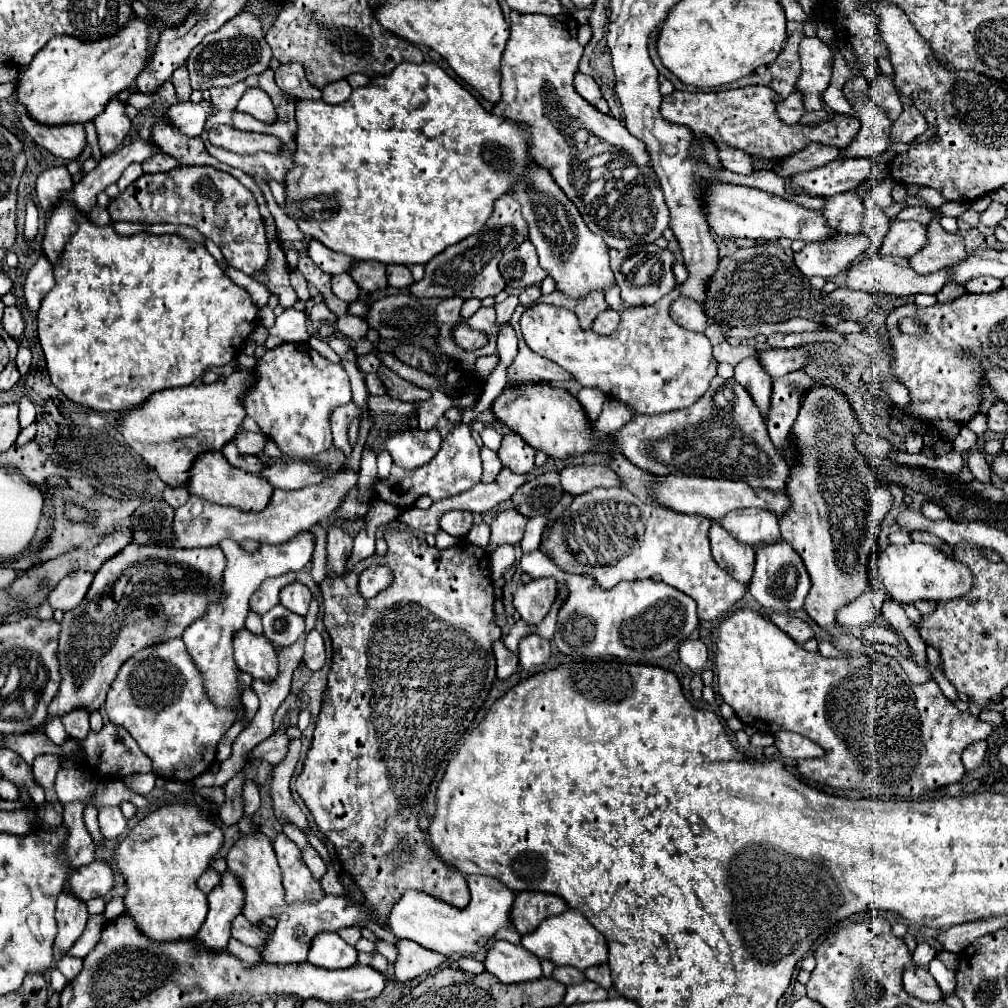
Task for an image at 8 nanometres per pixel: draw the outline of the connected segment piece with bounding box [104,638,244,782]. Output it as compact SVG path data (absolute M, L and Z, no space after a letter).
M172 638L168 642L152 644L136 652L130 660L126 660L118 670L116 680L112 682L104 708L110 722L116 726L124 726L138 742L140 750L152 760L154 774L168 780L180 780L180 782L188 782L204 774L216 758L216 746L220 738L234 722L244 720L240 712L218 708L206 698L206 692L202 686L202 674L196 670L190 654L186 652L182 638Z

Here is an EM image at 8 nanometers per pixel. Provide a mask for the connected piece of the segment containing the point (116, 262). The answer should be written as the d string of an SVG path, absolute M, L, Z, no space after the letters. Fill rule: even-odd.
M60 204L60 208L56 208L56 212L52 212L52 216L48 216L48 220L46 220L42 252L48 258L48 262L52 264L54 278L56 278L56 286L44 296L42 306L38 310L38 338L42 344L44 356L46 356L50 380L68 400L72 400L80 406L92 408L96 412L130 410L130 408L142 404L150 394L154 394L158 390L194 384L196 380L202 378L202 372L208 366L226 366L228 362L232 362L236 358L238 350L244 346L244 342L250 338L250 334L254 332L254 328L258 324L258 308L254 306L250 294L242 286L234 284L220 270L216 260L204 246L192 244L176 234L156 236L156 234L140 232L140 234L122 236L112 228L112 224L96 226L90 222L88 216L84 216L84 212L76 212L76 208L72 208L72 204Z

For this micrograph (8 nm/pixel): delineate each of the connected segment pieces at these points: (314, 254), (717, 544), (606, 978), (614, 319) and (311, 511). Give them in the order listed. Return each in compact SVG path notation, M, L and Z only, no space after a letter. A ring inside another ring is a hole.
M310 240L310 258L316 262L316 266L326 272L326 274L340 274L340 272L348 272L348 268L352 266L352 258L338 254L330 248L326 248L324 244L320 244L320 240Z
M712 520L708 532L714 560L726 568L736 580L748 584L754 572L754 548L738 542L718 520Z
M608 964L592 966L592 968L588 968L584 974L586 974L586 978L588 978L588 980L592 980L592 982L600 984L602 988L606 988L606 990L610 990L610 988L612 988L612 980L610 980L610 970L608 970Z
M608 308L608 310L604 310L604 312L594 320L592 330L594 330L594 332L598 332L598 334L610 334L610 332L614 332L614 330L616 330L618 322L620 322L618 312L614 312L614 310L610 310L610 308Z
M371 418L361 419L359 437L352 456L348 456L342 464L342 470L336 476L328 476L324 482L300 488L296 492L280 492L274 490L268 506L260 512L242 512L240 508L232 506L218 506L212 502L206 502L198 496L190 496L188 502L174 512L172 520L172 534L174 538L164 542L170 548L196 548L196 546L218 546L220 540L230 538L236 542L242 542L246 538L256 540L260 544L284 544L292 540L294 536L306 532L312 524L322 522L326 524L330 514L340 506L344 494L356 486L358 482L358 472L360 472L360 452L364 448L364 443L374 426Z

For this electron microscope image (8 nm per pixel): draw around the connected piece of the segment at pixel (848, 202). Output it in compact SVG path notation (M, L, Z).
M846 192L840 196L828 198L822 208L828 224L842 234L858 234L862 232L864 220L864 202L856 192Z

